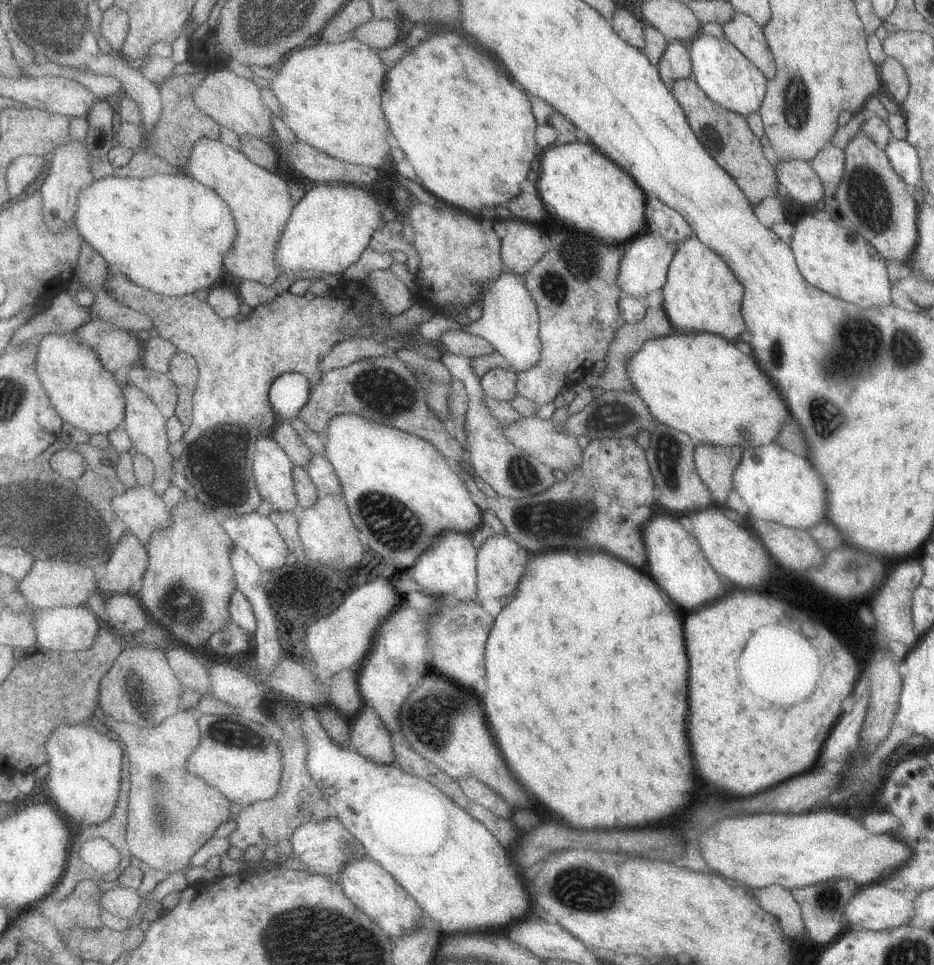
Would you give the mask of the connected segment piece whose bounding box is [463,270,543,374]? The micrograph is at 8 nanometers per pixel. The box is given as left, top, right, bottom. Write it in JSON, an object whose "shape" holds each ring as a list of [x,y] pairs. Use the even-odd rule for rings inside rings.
{"shape":[[[507,270],[499,280],[487,286],[483,302],[485,304],[483,304],[481,320],[463,326],[463,330],[491,342],[495,350],[501,352],[511,362],[509,370],[517,374],[525,374],[531,368],[535,368],[543,360],[543,336],[539,324],[541,312],[539,312],[539,304],[531,296],[531,290],[527,288],[525,278]]]}

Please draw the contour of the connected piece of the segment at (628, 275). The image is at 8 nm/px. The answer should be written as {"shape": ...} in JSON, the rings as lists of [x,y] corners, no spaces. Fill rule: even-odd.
{"shape":[[[645,234],[645,236],[639,236],[639,238],[623,244],[621,248],[625,250],[625,256],[623,256],[621,274],[619,274],[619,288],[625,292],[625,296],[645,300],[651,292],[663,288],[663,284],[667,282],[669,264],[675,256],[671,242],[663,240],[657,234]]]}

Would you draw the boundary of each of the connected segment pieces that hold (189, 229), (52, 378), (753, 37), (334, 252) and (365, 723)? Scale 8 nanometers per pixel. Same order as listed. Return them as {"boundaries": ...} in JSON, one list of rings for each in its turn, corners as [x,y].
{"boundaries":[[[[187,172],[177,176],[157,174],[145,180],[109,176],[93,182],[91,188],[81,194],[79,204],[75,226],[85,236],[85,242],[91,244],[111,268],[117,268],[143,288],[171,298],[183,298],[209,290],[217,278],[223,276],[227,256],[239,238],[239,224],[231,204],[215,188],[209,188]]],[[[75,332],[65,336],[45,336],[41,340],[39,376],[67,424],[85,430],[89,436],[109,436],[125,424],[127,396],[123,394],[123,388],[117,384],[113,372],[107,370],[99,352],[81,344]]],[[[735,14],[725,26],[723,26],[725,38],[747,58],[751,60],[751,64],[755,64],[755,68],[759,68],[759,72],[763,72],[763,76],[767,80],[775,78],[777,74],[777,66],[775,66],[775,58],[767,46],[763,28],[745,14]]],[[[317,184],[295,206],[287,224],[287,232],[277,250],[277,264],[291,282],[299,280],[301,272],[315,270],[325,274],[343,274],[359,262],[365,248],[371,246],[375,232],[385,226],[385,206],[379,196],[369,194],[359,186]]],[[[365,706],[363,712],[351,722],[353,726],[353,742],[351,748],[357,754],[363,754],[363,758],[377,762],[381,766],[393,766],[397,762],[395,756],[395,738],[391,730],[383,724],[377,710],[371,706]]]]}

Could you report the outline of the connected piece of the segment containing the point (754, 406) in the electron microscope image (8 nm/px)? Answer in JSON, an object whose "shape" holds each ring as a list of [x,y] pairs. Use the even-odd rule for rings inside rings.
{"shape":[[[675,332],[665,338],[649,340],[645,348],[631,358],[627,374],[631,376],[635,390],[649,404],[655,420],[683,434],[689,434],[695,444],[709,444],[719,448],[739,446],[743,450],[767,446],[777,440],[783,424],[789,420],[779,392],[775,390],[771,380],[767,380],[769,376],[765,376],[765,372],[757,366],[755,358],[745,356],[733,342],[725,340],[723,336],[715,336],[709,332]]]}

